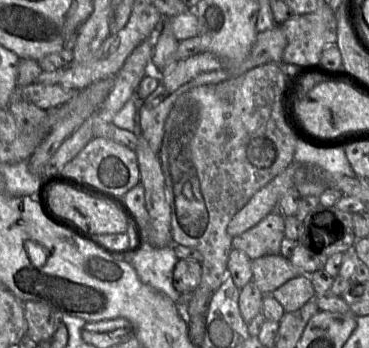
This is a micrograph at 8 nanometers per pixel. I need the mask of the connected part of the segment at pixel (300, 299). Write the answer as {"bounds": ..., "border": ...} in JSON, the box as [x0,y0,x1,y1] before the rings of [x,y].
{"bounds":[271,274,316,312],"border":[[[305,274],[290,279],[271,295],[282,305],[285,312],[297,311],[316,297],[310,276]]]}

